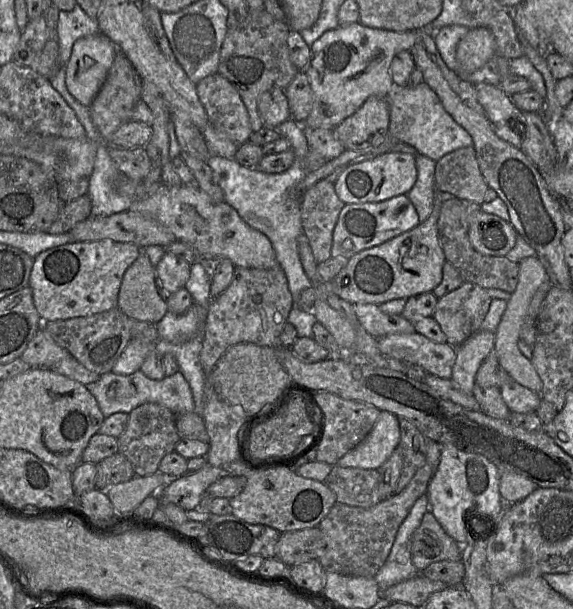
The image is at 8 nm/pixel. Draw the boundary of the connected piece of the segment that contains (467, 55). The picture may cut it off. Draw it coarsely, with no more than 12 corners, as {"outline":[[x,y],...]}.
{"outline":[[487,27],[470,28],[456,50],[460,78],[497,57]]}

